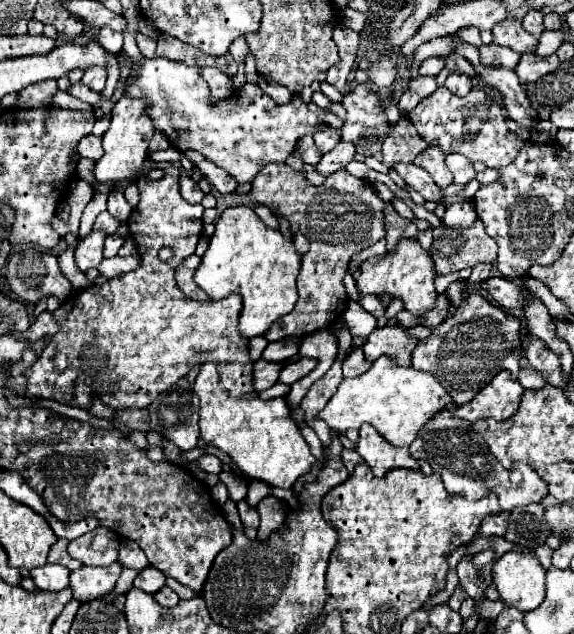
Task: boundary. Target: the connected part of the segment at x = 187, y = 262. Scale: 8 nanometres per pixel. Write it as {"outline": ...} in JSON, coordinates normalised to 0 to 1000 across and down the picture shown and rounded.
{"outline":[[[345,402],[324,405],[314,415],[314,421],[307,424],[307,443],[310,443],[310,453],[321,459],[324,468],[345,472],[345,475],[366,475],[366,468],[338,446],[338,427],[345,424],[345,418],[348,418],[348,405]]]}

